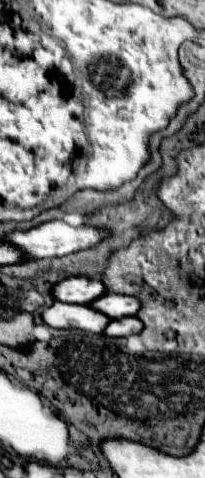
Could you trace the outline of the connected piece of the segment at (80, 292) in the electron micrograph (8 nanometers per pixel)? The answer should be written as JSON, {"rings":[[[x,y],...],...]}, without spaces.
{"rings":[[[71,277],[51,287],[51,295],[55,301],[75,303],[75,305],[87,305],[89,301],[95,301],[103,293],[105,289],[101,289],[101,283],[97,279],[87,279],[87,277]]]}

